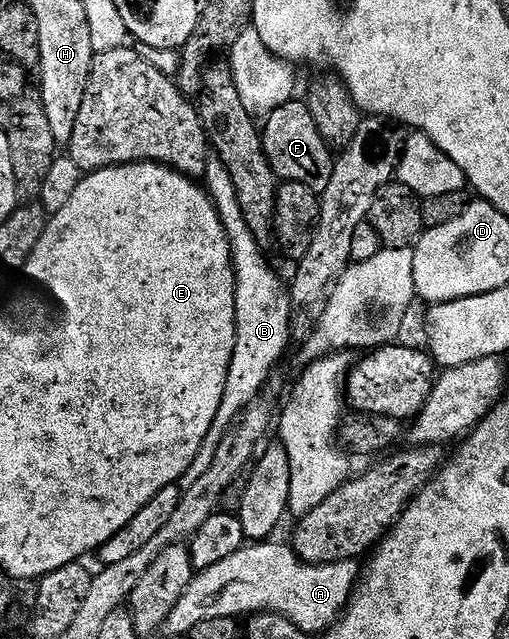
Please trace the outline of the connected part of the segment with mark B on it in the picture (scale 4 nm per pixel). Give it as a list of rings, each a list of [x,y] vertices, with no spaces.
[[[248,248],[245,255],[253,260],[249,264],[249,276],[257,289],[248,292],[245,286],[237,289],[237,337],[235,354],[231,358],[231,370],[227,374],[226,401],[241,400],[249,402],[254,399],[253,388],[261,388],[269,371],[281,360],[281,355],[289,348],[291,333],[291,300],[281,293],[281,280],[273,272],[268,272],[257,259],[263,256],[262,249]]]

